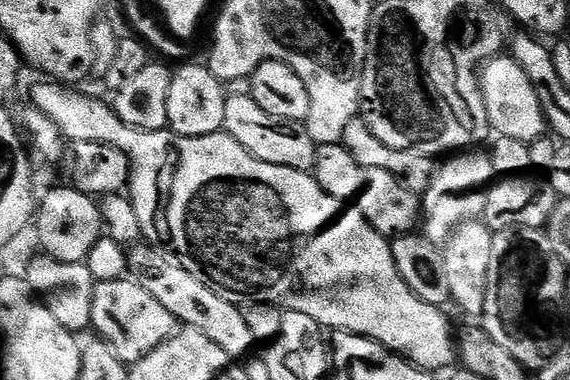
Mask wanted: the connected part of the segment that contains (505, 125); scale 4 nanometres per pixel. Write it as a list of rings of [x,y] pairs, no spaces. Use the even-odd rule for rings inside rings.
[[[497,56],[488,59],[478,71],[480,75],[480,87],[484,96],[484,103],[488,112],[488,119],[492,125],[492,130],[499,136],[514,136],[516,140],[532,142],[536,138],[541,138],[546,132],[546,121],[544,108],[538,98],[538,92],[530,76],[522,70],[522,64],[518,64],[511,56]]]

